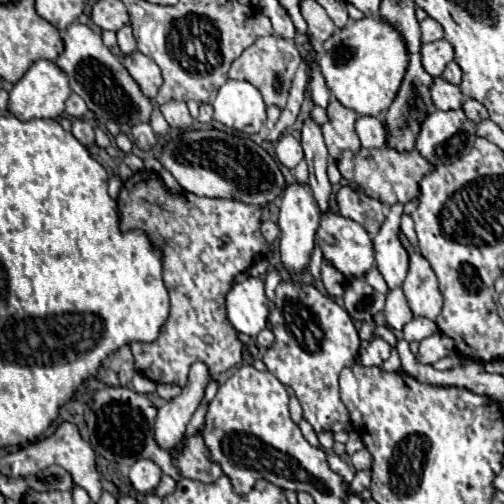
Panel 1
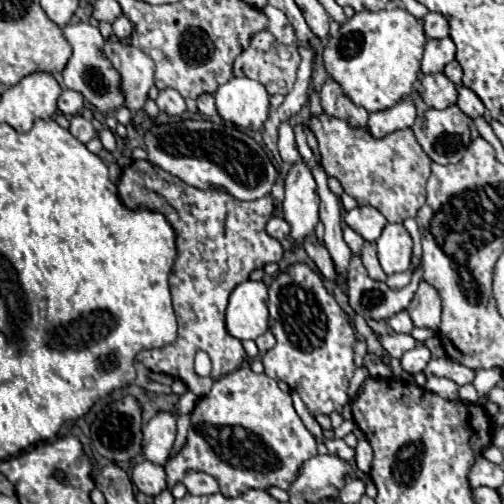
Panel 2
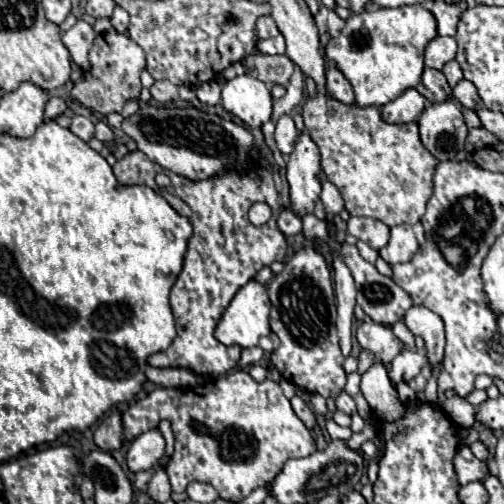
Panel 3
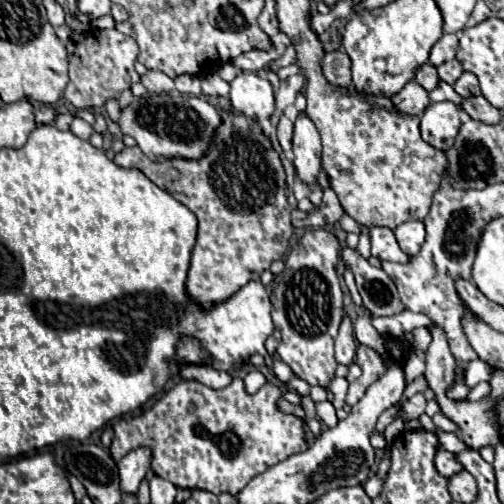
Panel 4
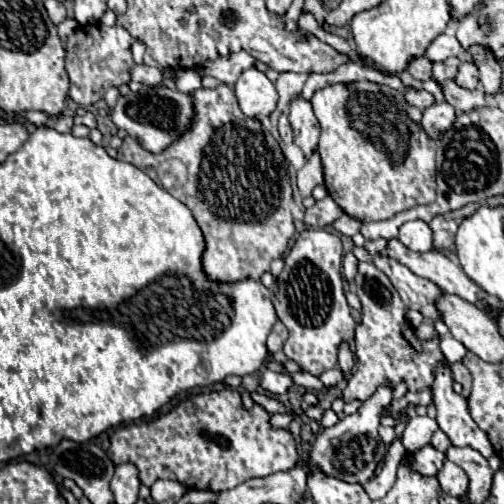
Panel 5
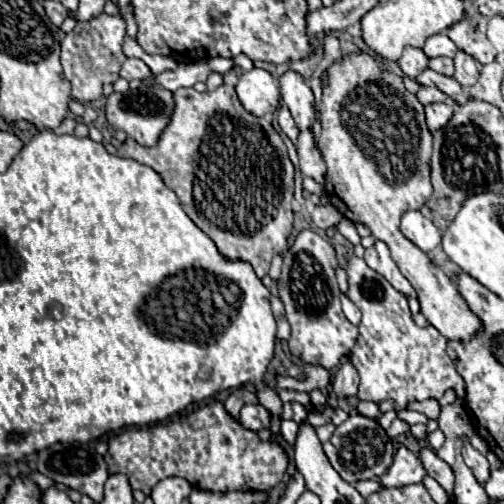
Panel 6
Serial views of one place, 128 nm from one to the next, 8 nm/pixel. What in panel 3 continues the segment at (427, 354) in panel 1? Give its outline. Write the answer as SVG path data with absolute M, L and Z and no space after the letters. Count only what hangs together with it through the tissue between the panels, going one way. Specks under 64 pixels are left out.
M412 350L400 352L400 356L396 356L392 360L392 368L388 372L392 386L396 386L398 382L404 382L406 374L408 374L408 382L410 382L422 370L422 366L426 366L426 364L428 364L426 356L422 356L418 352L412 352Z

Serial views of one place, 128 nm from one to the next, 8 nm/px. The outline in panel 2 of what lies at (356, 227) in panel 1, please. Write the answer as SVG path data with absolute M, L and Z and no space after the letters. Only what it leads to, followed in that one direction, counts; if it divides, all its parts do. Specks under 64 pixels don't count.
M344 226L344 242L350 246L350 250L354 252L354 254L360 254L360 248L362 248L362 244L364 244L364 240L362 240L362 236L358 236L352 228L348 228L348 226Z

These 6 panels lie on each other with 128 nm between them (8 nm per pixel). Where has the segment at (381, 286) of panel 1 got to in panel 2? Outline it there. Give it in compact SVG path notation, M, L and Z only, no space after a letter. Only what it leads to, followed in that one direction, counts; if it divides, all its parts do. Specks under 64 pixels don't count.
M370 242L364 244L364 252L360 254L362 262L364 262L364 268L368 270L368 274L374 278L374 280L386 280L386 274L384 270L380 268L380 262L378 262L378 256L376 256L376 250Z

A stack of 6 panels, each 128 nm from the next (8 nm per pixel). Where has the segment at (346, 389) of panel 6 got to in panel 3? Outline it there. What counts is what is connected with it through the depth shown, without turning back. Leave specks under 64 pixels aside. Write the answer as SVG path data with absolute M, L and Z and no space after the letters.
M330 244L332 250L336 252L334 260L334 288L336 288L336 300L338 300L338 340L340 340L340 350L344 356L350 356L352 352L352 318L354 318L354 304L356 304L356 286L352 280L350 270L338 256L338 244Z

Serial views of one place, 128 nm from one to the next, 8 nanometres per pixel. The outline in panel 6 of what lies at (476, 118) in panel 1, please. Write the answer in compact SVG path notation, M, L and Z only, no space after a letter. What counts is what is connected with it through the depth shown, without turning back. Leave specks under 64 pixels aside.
M458 50L454 56L454 64L456 64L456 72L454 78L464 84L464 86L472 86L478 80L480 74L480 62L474 60L472 56L468 56L464 50Z

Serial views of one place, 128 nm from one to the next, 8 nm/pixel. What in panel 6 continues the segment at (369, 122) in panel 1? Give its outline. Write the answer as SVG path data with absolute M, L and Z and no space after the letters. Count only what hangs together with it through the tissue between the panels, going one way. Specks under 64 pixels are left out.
M420 86L418 90L418 100L422 104L432 104L432 102L446 102L448 96L444 96L444 92L440 92L438 88L432 88L432 86Z

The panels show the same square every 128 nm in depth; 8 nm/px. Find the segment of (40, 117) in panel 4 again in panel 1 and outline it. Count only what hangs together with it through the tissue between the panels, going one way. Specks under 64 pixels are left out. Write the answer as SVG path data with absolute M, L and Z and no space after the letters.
M70 94L66 100L66 116L70 118L82 118L86 114L86 104L78 94Z

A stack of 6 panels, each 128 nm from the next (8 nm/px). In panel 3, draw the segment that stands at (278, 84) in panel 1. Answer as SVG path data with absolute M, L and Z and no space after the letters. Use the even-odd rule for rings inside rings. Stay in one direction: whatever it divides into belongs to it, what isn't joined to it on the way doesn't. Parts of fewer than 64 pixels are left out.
M260 16L260 20L256 22L256 30L258 30L258 38L270 38L278 34L278 28L272 16ZM250 54L244 58L244 62L250 68L252 76L256 76L266 84L276 82L286 86L294 70L294 64L286 56L252 56Z

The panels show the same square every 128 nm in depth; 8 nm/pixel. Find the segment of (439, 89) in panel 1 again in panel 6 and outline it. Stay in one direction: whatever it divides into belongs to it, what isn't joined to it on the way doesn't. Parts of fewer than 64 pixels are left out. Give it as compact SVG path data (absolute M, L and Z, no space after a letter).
M408 46L408 48L404 48L404 52L402 52L400 60L398 60L398 66L400 66L404 76L416 78L422 70L428 68L428 56L420 48Z

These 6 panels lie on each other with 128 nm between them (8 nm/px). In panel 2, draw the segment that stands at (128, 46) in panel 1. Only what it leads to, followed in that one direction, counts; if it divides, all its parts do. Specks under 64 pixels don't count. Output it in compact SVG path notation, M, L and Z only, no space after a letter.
M122 14L116 18L116 22L112 24L114 28L114 34L120 38L120 40L126 40L130 34L132 34L132 22Z

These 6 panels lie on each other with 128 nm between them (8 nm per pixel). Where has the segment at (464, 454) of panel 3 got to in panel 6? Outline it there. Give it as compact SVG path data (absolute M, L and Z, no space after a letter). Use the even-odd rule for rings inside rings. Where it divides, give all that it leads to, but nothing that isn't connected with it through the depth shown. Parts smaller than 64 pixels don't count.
M359 401L356 408L362 415L375 420L379 419L379 415L382 415L378 408L378 403L372 401ZM400 446L394 456L394 464L384 476L378 478L378 482L382 484L382 488L402 488L404 484L420 484L424 476L426 470L422 468L418 456L406 446Z

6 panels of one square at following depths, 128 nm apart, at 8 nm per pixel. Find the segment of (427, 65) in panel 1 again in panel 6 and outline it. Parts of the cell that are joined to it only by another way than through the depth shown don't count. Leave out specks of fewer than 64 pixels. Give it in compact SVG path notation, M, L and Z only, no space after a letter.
M434 34L426 40L424 44L424 54L428 58L434 58L434 56L448 56L448 58L454 58L458 46L446 36L446 34Z

